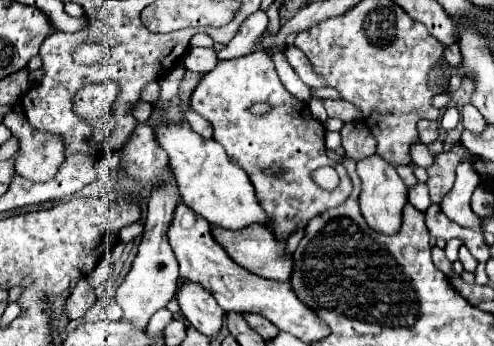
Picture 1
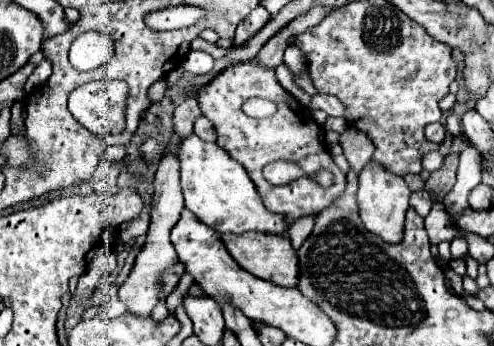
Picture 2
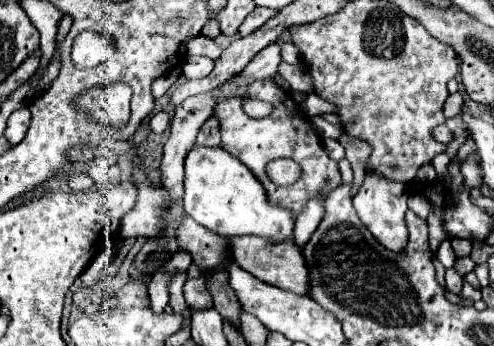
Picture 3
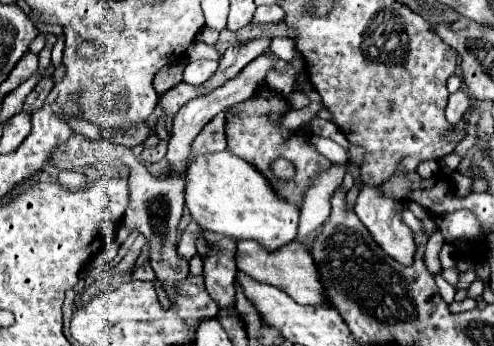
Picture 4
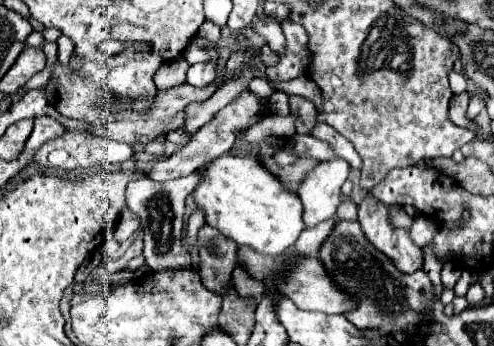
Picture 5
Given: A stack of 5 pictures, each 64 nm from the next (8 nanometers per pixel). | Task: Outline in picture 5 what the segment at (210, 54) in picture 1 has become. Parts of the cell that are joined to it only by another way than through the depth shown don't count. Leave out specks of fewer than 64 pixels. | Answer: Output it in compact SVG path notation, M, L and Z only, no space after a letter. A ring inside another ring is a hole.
M202 62L202 64L194 64L188 70L188 84L196 86L196 88L206 88L208 84L212 84L216 78L216 68L210 62Z

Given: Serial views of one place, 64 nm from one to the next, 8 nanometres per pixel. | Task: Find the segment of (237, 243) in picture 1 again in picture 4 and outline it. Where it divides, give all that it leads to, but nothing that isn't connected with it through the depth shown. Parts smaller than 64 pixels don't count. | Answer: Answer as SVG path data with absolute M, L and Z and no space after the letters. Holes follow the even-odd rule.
M240 240L238 252L236 252L236 266L250 278L256 278L262 284L270 284L270 286L284 290L286 294L290 294L290 298L294 298L302 306L330 308L328 300L324 300L324 286L320 282L318 268L312 260L312 254L308 252L308 248L304 248L304 244L300 244L296 240L276 252L266 252L260 244L256 244L252 240Z

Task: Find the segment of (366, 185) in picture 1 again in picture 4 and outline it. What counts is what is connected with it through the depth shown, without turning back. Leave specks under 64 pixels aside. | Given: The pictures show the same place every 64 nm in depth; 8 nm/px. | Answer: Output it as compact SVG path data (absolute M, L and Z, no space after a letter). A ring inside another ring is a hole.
M364 186L360 196L358 196L358 202L354 206L356 210L356 216L360 218L360 222L368 228L368 232L374 236L376 244L380 244L380 248L392 256L396 262L408 266L412 264L414 260L414 254L416 254L416 242L414 242L414 236L412 236L412 230L402 222L402 210L404 210L404 204L398 202L398 200L390 200L390 198L384 198L376 186Z

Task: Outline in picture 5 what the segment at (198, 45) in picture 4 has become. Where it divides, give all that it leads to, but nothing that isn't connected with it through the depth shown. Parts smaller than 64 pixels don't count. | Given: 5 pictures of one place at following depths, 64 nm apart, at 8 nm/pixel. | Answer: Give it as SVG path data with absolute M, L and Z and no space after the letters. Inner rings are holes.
M188 44L186 50L184 50L184 58L186 58L190 64L196 64L196 62L204 62L204 60L208 60L210 56L208 56L206 50L202 50L202 48L194 46L194 44Z

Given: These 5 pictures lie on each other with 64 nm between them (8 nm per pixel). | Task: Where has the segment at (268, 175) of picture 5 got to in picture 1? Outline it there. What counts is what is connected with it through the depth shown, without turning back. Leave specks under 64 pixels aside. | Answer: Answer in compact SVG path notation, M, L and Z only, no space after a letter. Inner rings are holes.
M160 124L156 126L156 140L170 156L170 168L176 174L182 202L192 208L198 216L206 218L212 226L242 230L250 224L268 226L270 218L262 210L254 186L246 172L232 164L224 148L216 140L206 140L196 134L190 126L182 124Z

